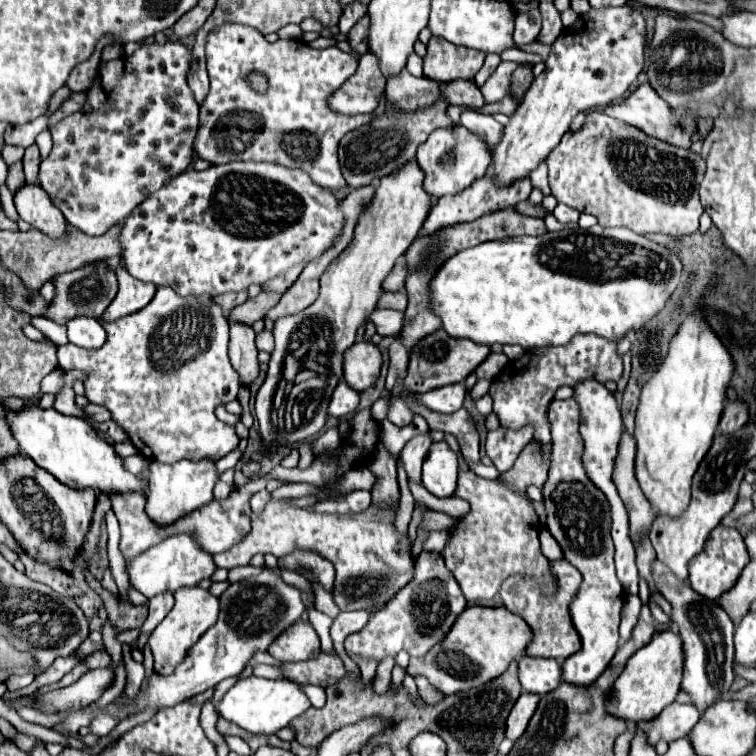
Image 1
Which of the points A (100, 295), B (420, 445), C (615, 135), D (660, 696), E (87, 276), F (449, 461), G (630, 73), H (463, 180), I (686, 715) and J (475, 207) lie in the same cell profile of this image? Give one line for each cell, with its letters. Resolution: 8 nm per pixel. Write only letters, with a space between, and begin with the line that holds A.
A E
B
C
D
F
G
H
I
J

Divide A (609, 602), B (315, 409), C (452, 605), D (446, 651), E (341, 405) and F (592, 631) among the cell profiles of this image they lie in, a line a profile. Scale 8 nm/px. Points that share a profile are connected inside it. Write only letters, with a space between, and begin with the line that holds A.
A F
B
C
D
E

